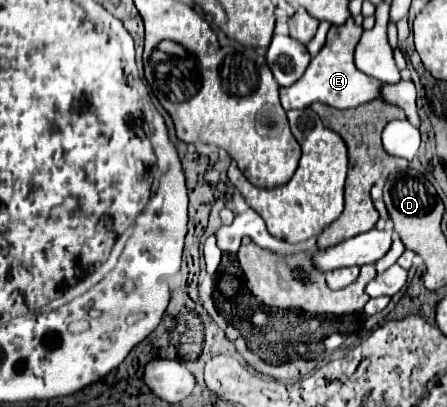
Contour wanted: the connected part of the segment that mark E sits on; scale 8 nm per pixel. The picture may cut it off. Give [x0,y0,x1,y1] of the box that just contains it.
[281,18,419,126]

